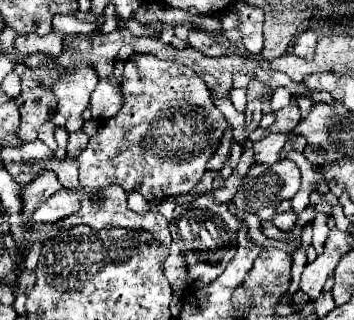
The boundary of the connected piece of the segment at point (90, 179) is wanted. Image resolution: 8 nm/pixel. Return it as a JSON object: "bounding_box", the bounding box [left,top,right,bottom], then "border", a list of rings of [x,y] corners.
{"bounding_box":[77,54,229,200],"border":[[[133,54],[125,62],[121,78],[121,94],[125,98],[123,108],[99,126],[97,134],[89,138],[89,144],[77,158],[81,186],[103,188],[107,184],[119,184],[125,192],[135,190],[147,200],[165,200],[189,192],[201,180],[209,158],[215,154],[225,130],[229,128],[225,116],[215,108],[207,86],[199,88],[199,84],[205,86],[205,82],[181,62],[159,60],[151,54]]]}

